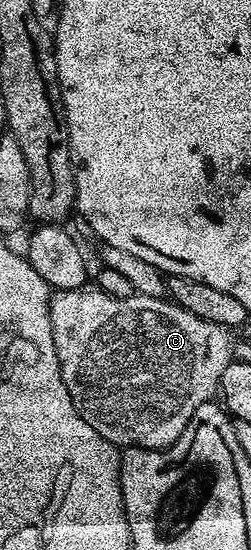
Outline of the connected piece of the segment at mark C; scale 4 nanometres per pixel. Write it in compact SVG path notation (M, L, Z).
M81 289L78 291L58 291L50 298L50 319L52 332L54 333L54 349L58 353L58 361L62 369L62 381L78 409L78 413L88 422L102 437L106 437L111 443L115 443L117 448L125 447L151 447L153 449L163 449L170 446L186 429L190 417L194 417L194 409L198 405L209 402L219 392L222 373L226 373L226 365L234 359L234 338L233 332L229 328L202 321L202 317L194 317L186 309L182 309L177 303L169 301L167 298L155 299L135 293L128 293L125 299L119 299L116 295L107 295L104 291L88 291Z

